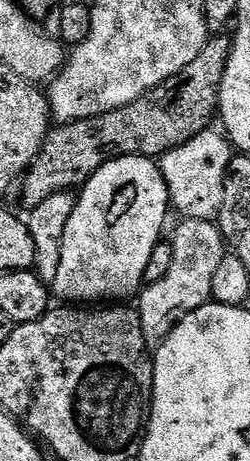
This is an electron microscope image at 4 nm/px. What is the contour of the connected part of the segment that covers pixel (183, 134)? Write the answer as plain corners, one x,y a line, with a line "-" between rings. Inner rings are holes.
211,35
204,50
200,50
180,74
159,88
151,88
136,102
87,120
71,120
51,127
38,157
30,163
20,181
23,209
40,206
44,198
57,192
81,189
90,175
110,160
121,156
161,158
165,152
196,138
198,132
207,131
211,127
210,119
215,119
218,111
220,82
224,78
224,66
228,66
230,42
229,35

